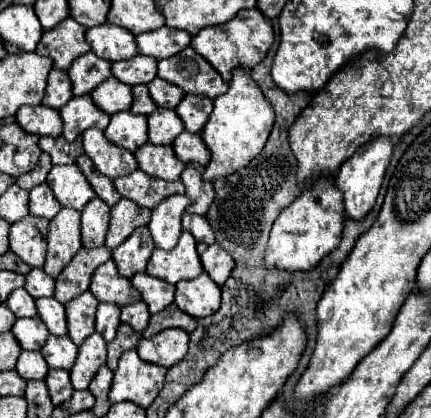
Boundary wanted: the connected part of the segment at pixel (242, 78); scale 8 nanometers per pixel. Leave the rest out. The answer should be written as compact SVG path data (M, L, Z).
M237 67L233 71L233 79L229 83L227 93L223 93L215 99L213 113L211 113L205 129L201 131L201 137L211 151L211 161L205 167L203 179L215 181L219 177L227 177L227 175L243 169L265 147L273 123L275 123L275 113L273 113L271 103L263 97L259 85L251 79L251 75L245 69Z

